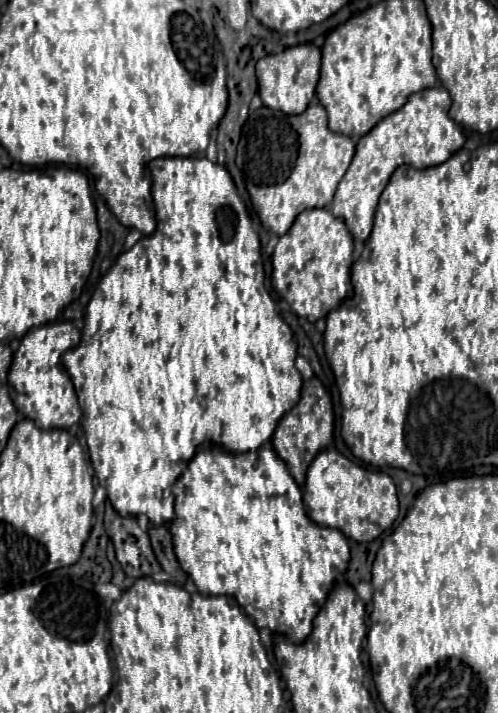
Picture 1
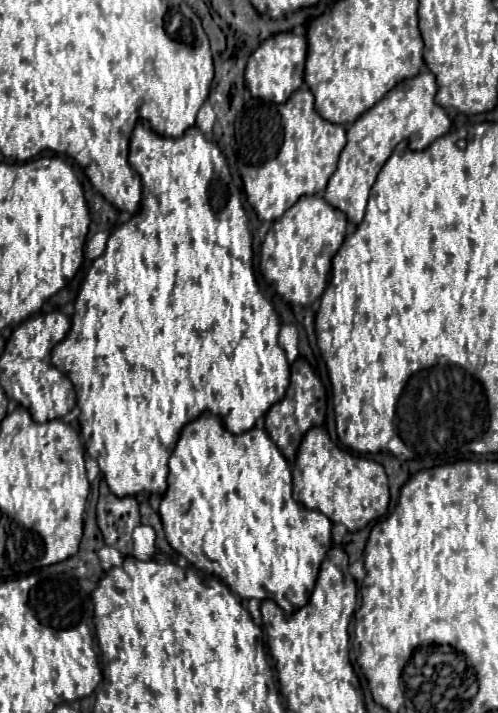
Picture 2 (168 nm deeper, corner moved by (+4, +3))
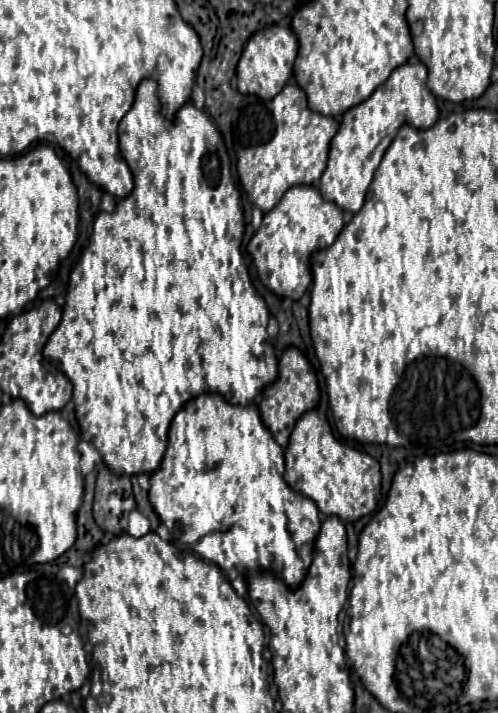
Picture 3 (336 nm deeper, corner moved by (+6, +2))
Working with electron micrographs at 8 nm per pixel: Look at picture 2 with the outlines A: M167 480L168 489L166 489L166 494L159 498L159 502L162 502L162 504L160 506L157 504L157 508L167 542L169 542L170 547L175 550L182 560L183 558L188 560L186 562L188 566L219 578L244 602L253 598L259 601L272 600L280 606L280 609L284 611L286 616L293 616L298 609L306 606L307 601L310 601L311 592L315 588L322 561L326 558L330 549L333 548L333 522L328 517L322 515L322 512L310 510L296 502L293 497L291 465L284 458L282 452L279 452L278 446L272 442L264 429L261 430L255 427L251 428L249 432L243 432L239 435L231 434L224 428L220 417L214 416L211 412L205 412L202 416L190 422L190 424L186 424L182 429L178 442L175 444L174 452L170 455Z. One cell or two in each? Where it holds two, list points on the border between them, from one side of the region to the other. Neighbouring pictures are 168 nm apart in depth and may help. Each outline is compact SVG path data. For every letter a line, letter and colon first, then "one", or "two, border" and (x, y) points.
A: one

